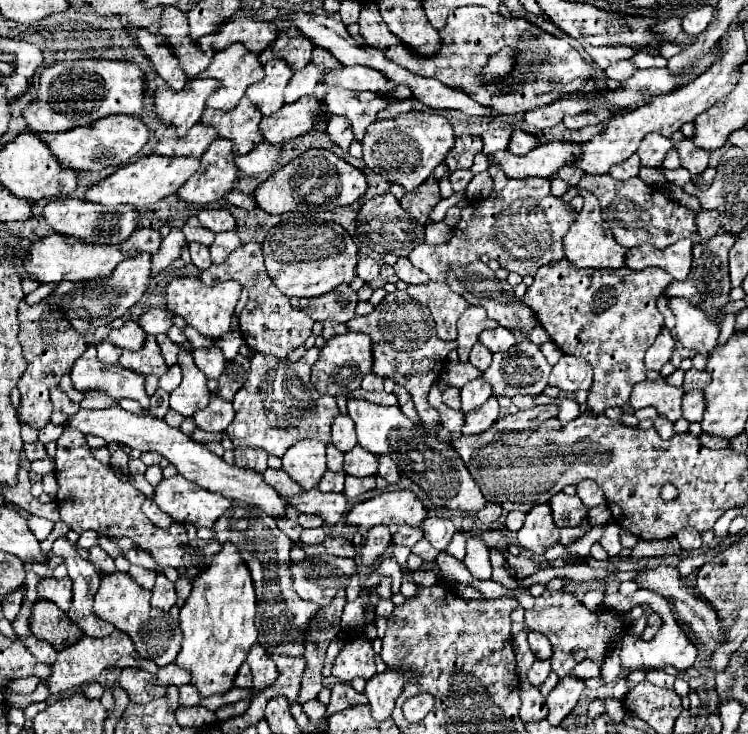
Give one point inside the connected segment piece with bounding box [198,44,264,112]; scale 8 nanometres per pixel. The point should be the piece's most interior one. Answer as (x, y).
(236, 68)

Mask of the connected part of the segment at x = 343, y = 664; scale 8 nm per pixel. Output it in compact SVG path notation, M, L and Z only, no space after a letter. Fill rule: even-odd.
M352 634L344 638L344 646L338 652L332 676L340 678L340 682L350 682L354 678L370 680L376 674L374 650L372 642L364 634Z

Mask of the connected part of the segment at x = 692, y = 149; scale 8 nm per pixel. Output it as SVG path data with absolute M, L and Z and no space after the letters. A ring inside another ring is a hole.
M684 138L678 144L678 154L680 154L682 168L686 168L690 172L692 180L696 180L708 168L708 152L696 148L690 138Z

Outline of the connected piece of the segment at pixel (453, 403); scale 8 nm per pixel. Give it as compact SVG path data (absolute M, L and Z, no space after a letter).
M446 388L444 394L442 394L444 404L446 404L448 408L452 408L452 410L460 410L460 398L458 398L458 394L460 394L458 388Z

